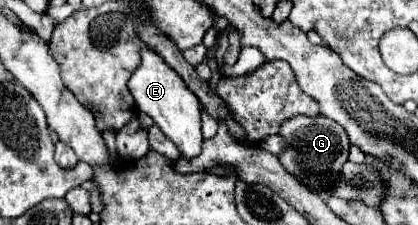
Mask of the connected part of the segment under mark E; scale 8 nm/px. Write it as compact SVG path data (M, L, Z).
M141 49L141 65L131 75L127 87L135 99L137 109L141 113L147 113L185 157L195 157L197 153L201 153L201 103L195 93L189 91L185 81L181 81L181 77L153 49Z

